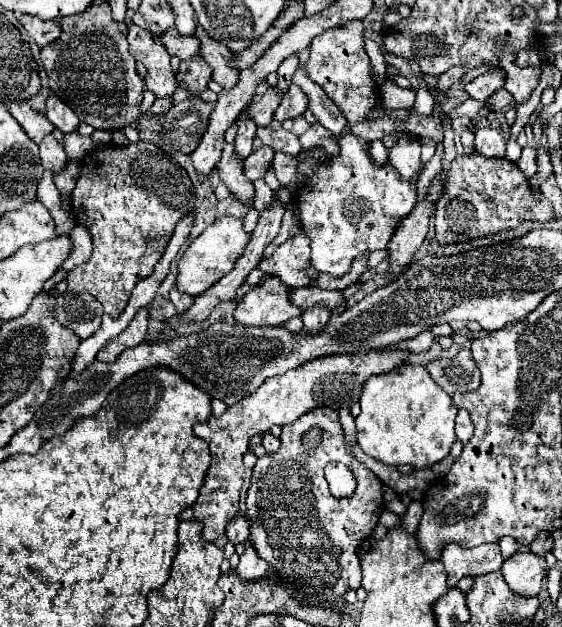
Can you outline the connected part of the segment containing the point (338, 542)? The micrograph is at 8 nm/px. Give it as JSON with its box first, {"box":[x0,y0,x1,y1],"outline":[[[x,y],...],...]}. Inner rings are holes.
{"box":[246,408,384,600],"outline":[[[314,408],[300,416],[294,424],[282,426],[280,436],[280,448],[274,454],[266,454],[258,458],[252,474],[252,484],[246,496],[248,512],[246,516],[252,520],[250,526],[250,538],[254,542],[254,548],[258,550],[258,556],[264,558],[270,564],[270,572],[274,578],[284,578],[284,590],[290,594],[326,594],[326,600],[334,600],[338,596],[344,596],[346,590],[358,590],[360,588],[360,560],[356,556],[356,548],[360,542],[364,542],[374,526],[378,524],[378,518],[384,510],[384,486],[382,482],[366,468],[362,466],[346,448],[344,442],[344,430],[338,420],[338,412],[332,408]],[[318,426],[322,430],[320,446],[314,450],[304,448],[304,434]],[[328,462],[342,462],[348,468],[352,468],[352,474],[356,476],[358,488],[350,498],[338,500],[330,494],[324,468]]]}

